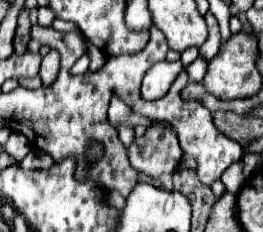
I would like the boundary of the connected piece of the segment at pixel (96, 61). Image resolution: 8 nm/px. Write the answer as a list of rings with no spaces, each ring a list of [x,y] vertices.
[[[83,38],[83,40],[85,40],[85,46],[87,46],[87,56],[91,58],[89,71],[96,72],[105,64],[105,54],[97,46],[93,46],[91,42],[87,42],[87,38]]]

